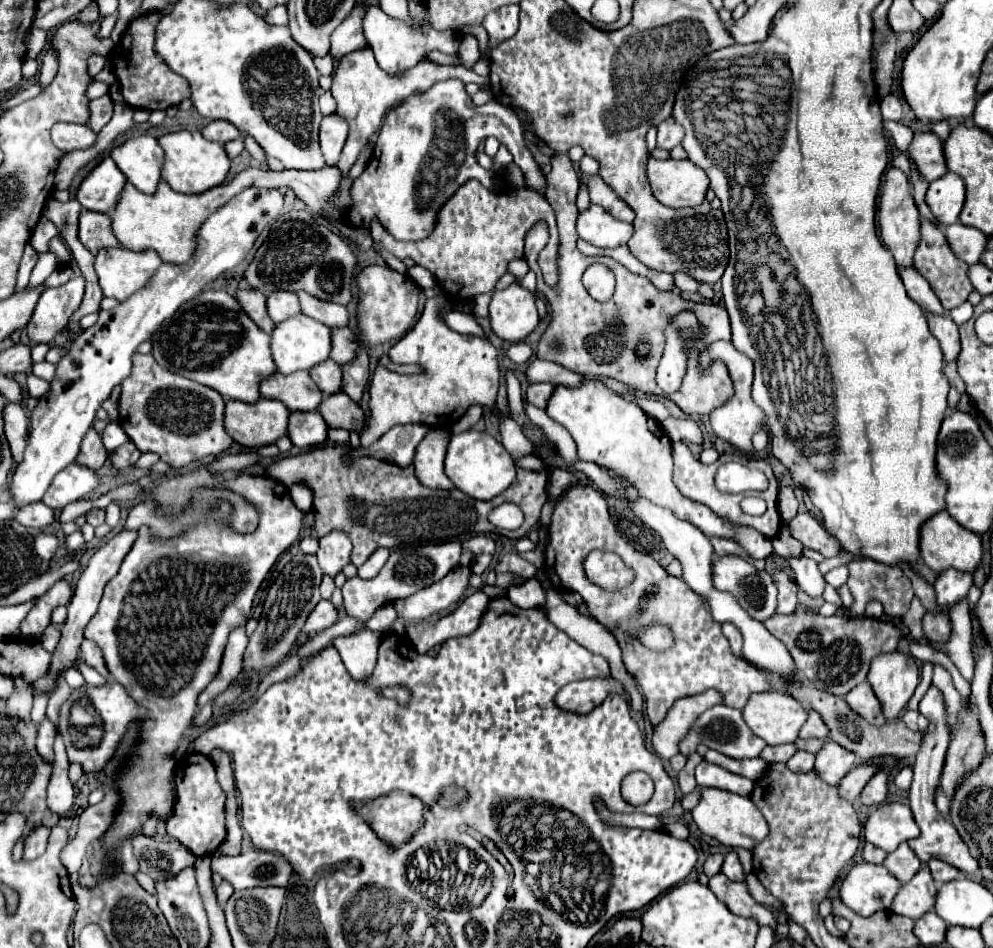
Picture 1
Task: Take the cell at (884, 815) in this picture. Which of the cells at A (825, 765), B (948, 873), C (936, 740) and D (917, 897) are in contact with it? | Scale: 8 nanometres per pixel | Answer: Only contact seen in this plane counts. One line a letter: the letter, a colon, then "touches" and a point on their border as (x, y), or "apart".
A: apart
B: apart
C: touches (915, 822)
D: apart

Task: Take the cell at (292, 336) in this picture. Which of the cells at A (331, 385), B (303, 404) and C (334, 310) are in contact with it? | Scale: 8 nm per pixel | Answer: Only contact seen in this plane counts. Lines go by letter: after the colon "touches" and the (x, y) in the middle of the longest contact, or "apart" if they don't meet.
A: touches (317, 364)
B: touches (291, 373)
C: touches (316, 319)

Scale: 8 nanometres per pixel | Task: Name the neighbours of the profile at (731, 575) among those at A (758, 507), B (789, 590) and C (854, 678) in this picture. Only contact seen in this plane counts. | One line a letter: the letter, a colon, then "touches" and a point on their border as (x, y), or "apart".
A: apart
B: touches (777, 592)
C: touches (770, 617)

